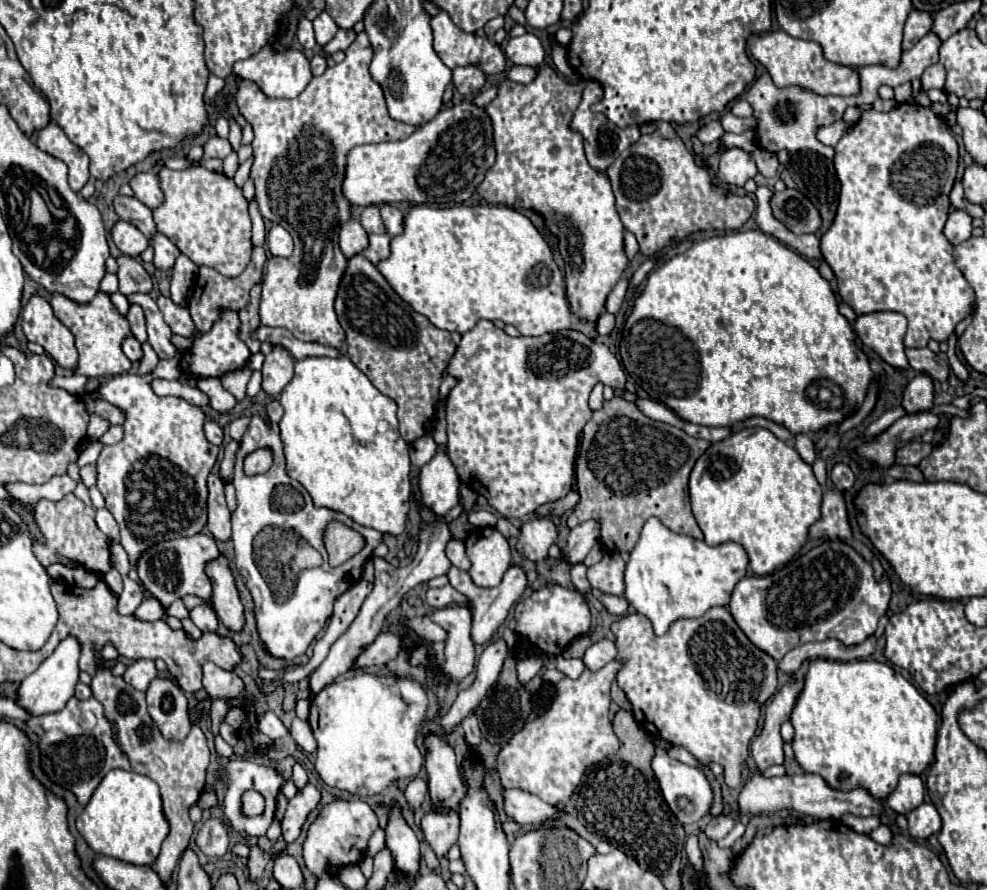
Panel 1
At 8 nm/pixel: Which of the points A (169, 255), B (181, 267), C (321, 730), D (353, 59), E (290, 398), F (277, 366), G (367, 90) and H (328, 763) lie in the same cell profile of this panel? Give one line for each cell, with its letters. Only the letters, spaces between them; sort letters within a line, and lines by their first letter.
A
B
C H
D G
E
F

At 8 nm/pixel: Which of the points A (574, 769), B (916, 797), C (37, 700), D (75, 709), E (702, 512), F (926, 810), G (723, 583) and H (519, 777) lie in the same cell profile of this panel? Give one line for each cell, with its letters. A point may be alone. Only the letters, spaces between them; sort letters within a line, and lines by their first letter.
A H
B
C
D
E
F
G

